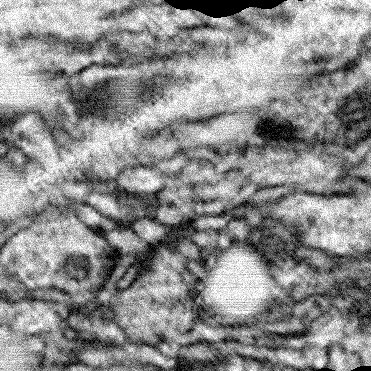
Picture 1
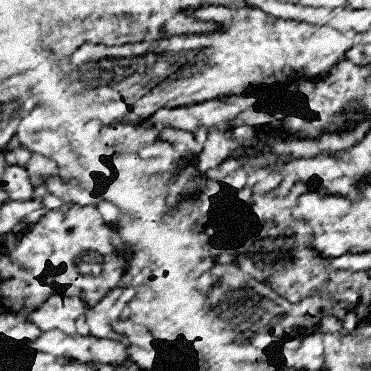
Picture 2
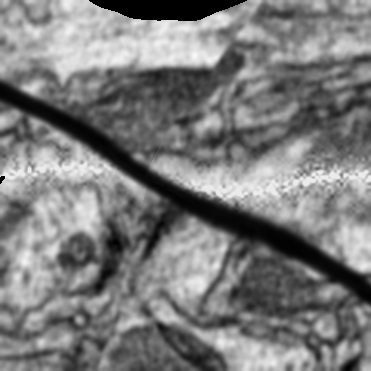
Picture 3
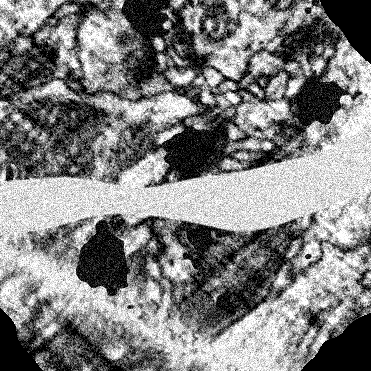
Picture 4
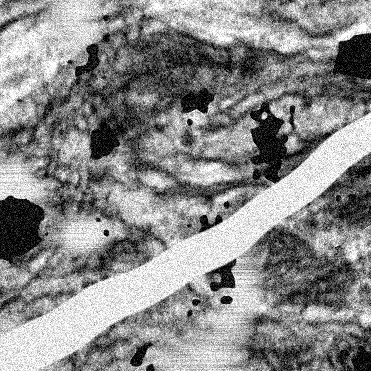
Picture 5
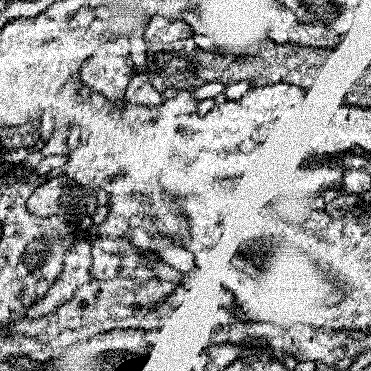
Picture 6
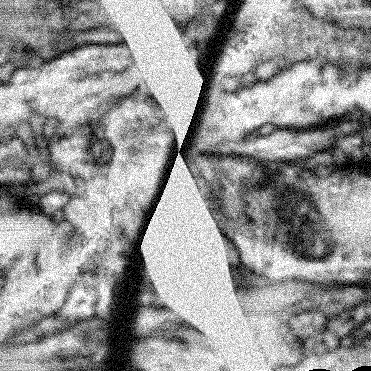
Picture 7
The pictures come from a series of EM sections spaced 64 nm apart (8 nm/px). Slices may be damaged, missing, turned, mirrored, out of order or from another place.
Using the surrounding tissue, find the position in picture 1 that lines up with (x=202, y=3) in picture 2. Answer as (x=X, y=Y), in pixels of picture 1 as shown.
(x=208, y=24)

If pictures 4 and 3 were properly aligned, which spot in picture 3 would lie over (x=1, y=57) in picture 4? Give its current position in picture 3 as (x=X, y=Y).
(x=280, y=318)

